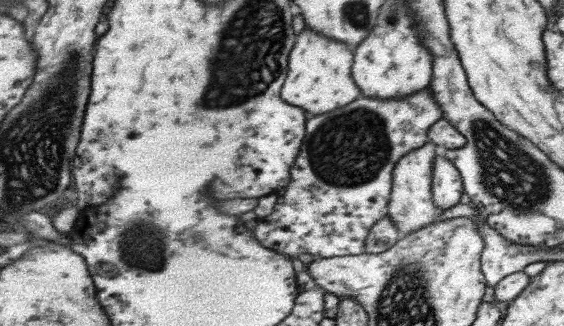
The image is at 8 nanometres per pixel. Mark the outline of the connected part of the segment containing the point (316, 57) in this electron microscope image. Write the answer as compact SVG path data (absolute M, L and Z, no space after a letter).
M304 29L288 55L288 73L284 79L284 85L280 87L280 99L288 105L296 105L302 111L310 115L328 113L332 109L338 109L340 105L348 105L354 101L360 91L356 89L352 77L350 77L350 63L354 61L352 51L330 39L322 39L310 29Z

